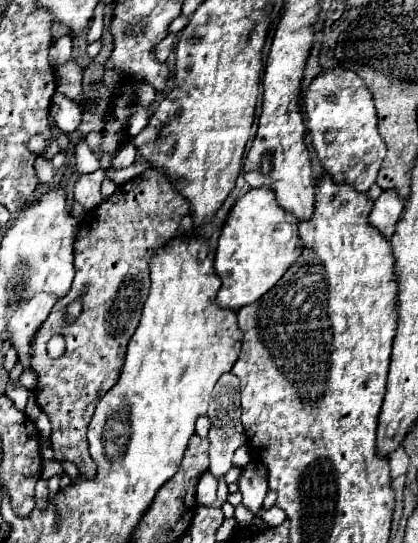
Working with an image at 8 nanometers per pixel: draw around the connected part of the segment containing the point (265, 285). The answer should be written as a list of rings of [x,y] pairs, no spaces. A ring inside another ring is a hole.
[[[250,189],[232,207],[218,239],[214,269],[222,279],[222,287],[216,295],[216,303],[234,311],[254,303],[282,279],[300,253],[302,247],[298,243],[298,223],[294,223],[294,217],[274,201],[270,189]]]

